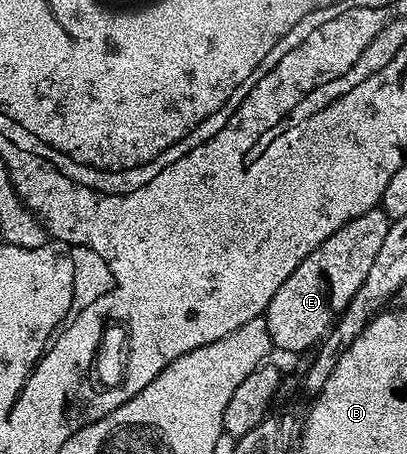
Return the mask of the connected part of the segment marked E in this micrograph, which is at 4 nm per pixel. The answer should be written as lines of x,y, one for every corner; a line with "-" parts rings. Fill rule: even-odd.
382,207
370,208
365,210
365,214
357,214
357,218
345,222
337,234
329,234
329,238
325,238
325,242
321,242
321,246
317,246
317,250
313,250
313,254
309,254
309,258
305,258
305,262
301,262
297,270
285,278
285,282
281,282
281,290
273,294
273,302
269,302
265,313
269,338
278,351
280,348
283,352
310,353
327,337
345,306
349,306
353,294
361,290
361,282
365,282
365,274
369,274
377,253
381,251
381,245
385,243
385,234
389,234
391,222
391,217
383,213

